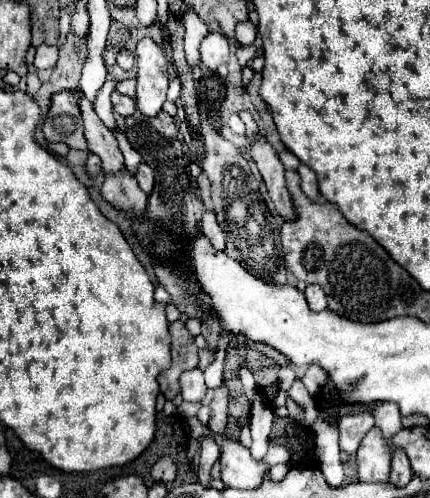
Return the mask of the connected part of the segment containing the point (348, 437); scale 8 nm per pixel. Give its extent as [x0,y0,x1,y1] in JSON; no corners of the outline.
[339,411,375,455]

